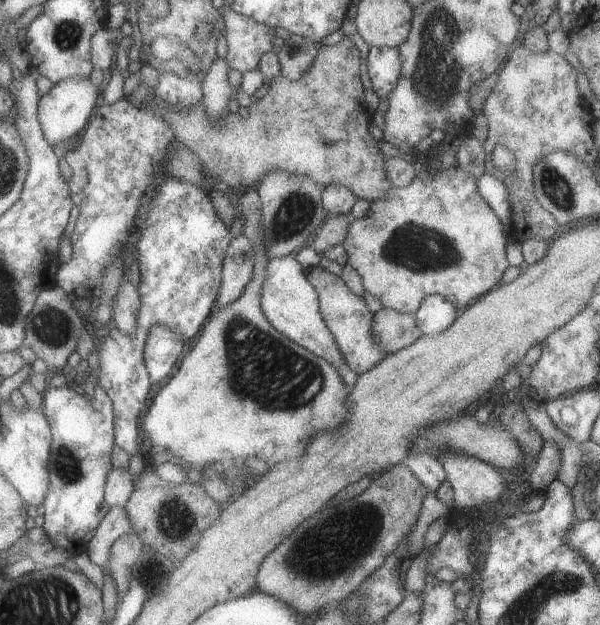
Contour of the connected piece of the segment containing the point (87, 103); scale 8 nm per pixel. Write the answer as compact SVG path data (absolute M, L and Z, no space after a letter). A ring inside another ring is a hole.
M69 77L53 85L40 100L39 120L47 140L53 145L69 140L90 123L93 110L101 98L93 77Z

